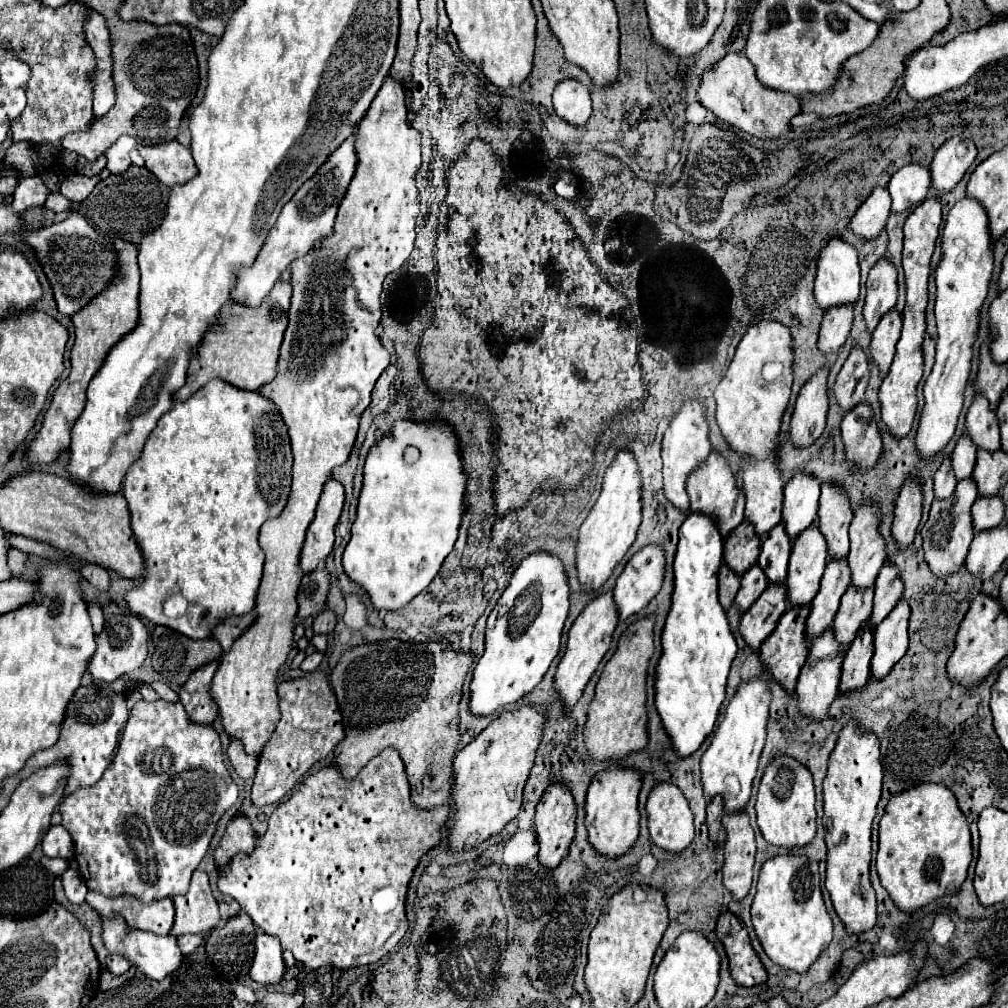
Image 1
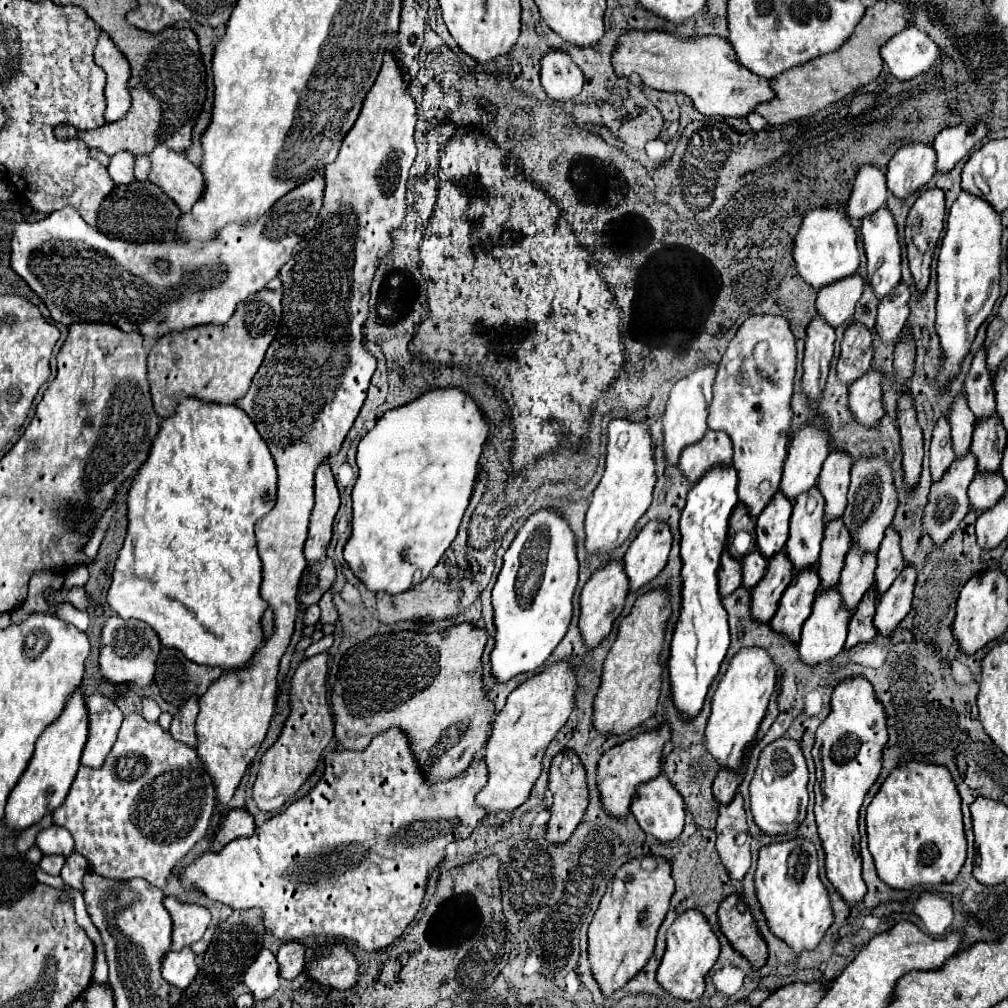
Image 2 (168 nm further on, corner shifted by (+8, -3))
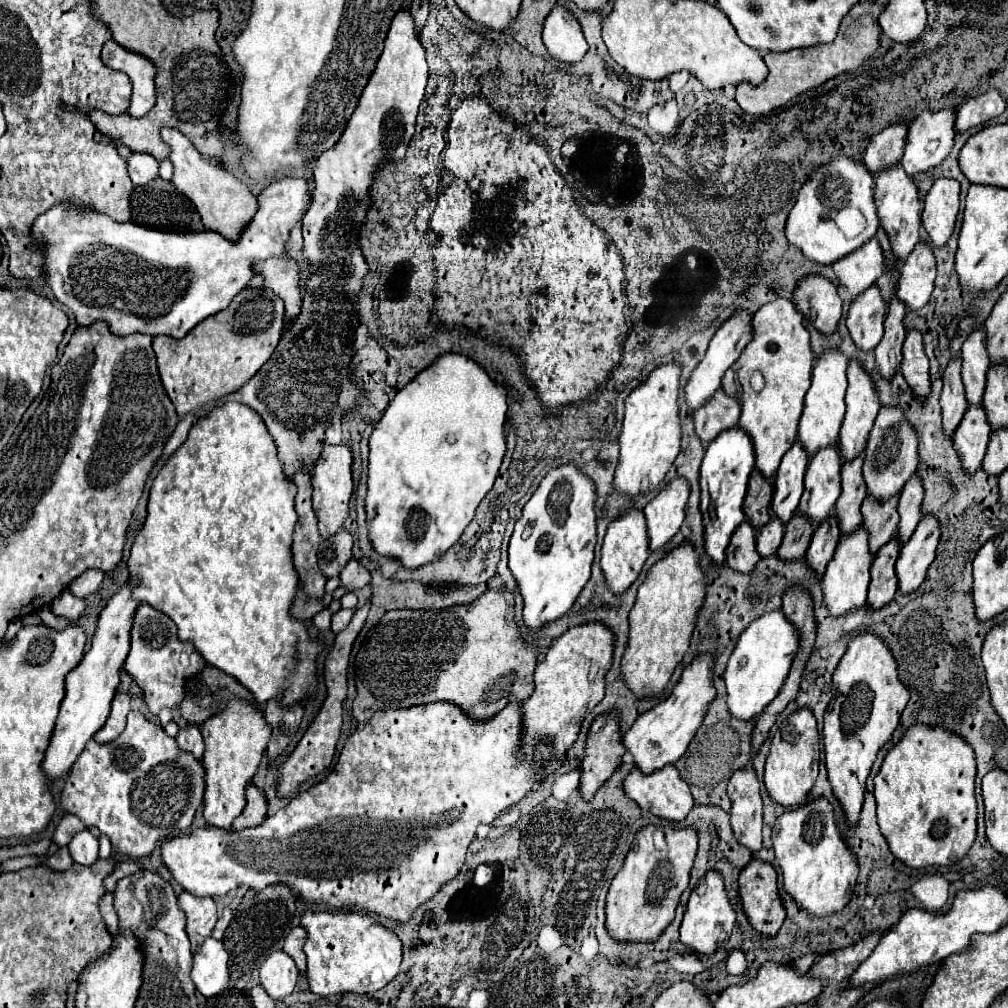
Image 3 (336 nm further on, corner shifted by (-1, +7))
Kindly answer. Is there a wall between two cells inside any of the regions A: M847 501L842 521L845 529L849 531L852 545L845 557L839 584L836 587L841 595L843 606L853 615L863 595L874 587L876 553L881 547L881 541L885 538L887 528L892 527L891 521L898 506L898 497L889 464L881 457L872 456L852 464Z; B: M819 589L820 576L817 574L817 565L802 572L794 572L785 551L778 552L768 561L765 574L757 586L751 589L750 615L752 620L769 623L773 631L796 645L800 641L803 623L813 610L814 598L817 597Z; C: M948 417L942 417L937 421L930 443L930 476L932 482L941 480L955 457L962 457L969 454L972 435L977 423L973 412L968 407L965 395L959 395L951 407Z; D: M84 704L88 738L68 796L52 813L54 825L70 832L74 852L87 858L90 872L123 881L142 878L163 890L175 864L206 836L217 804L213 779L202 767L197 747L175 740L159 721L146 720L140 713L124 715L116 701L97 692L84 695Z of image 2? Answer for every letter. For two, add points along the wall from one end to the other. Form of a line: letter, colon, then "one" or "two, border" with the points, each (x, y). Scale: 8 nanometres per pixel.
A: two, border (852, 545), (854, 544), (863, 552), (875, 553)
B: two, border (795, 572), (780, 596), (774, 613), (767, 622)
C: two, border (948, 417), (952, 452), (956, 456)
D: two, border (124, 715), (115, 740), (104, 762), (95, 768), (80, 766)

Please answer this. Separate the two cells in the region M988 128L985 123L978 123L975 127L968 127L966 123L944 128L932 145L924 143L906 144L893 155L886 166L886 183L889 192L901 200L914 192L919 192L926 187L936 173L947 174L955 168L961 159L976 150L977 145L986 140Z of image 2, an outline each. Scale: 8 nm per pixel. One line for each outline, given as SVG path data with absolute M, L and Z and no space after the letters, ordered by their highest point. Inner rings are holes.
M966 123L944 128L937 134L932 148L936 152L936 173L947 174L961 159L976 150L986 140L988 128L985 123L968 127Z
M924 143L906 144L893 155L886 166L886 183L889 192L901 200L914 192L919 192L926 187L936 175L936 152L932 145Z

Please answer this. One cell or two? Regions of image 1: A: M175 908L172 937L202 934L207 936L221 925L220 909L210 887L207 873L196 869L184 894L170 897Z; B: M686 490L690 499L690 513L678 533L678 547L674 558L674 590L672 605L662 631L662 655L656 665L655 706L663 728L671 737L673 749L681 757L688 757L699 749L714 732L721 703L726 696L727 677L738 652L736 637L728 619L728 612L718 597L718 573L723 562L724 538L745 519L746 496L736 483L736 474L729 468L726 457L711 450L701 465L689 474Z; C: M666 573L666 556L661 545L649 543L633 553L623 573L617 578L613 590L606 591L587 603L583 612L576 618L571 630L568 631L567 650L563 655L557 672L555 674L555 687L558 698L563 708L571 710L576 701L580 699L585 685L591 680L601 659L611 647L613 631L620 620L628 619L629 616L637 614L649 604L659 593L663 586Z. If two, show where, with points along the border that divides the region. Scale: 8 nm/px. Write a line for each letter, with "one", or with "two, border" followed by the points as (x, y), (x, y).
A: one
B: two, border (690, 511), (694, 510), (709, 514), (716, 522), (723, 538)
C: two, border (613, 589), (613, 600), (619, 620)

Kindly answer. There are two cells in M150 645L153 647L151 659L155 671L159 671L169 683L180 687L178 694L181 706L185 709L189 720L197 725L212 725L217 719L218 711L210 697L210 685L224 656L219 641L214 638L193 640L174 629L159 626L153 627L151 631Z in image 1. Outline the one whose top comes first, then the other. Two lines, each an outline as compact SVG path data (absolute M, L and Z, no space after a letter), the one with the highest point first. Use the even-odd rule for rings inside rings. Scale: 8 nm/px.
M165 626L153 627L150 645L153 647L151 659L153 659L155 671L159 671L169 683L173 683L180 688L187 683L189 676L192 676L196 669L207 664L213 664L213 662L220 664L224 656L224 650L217 639L193 640L174 629L165 628Z
M213 662L196 669L178 691L181 706L194 724L212 725L217 719L218 711L210 697L210 685L217 666L218 663Z

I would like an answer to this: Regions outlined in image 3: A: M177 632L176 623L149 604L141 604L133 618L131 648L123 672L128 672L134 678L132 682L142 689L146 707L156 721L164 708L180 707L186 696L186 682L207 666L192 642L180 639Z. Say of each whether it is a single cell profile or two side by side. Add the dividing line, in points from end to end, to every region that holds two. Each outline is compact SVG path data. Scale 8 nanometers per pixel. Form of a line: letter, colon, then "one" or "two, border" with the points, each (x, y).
A: one

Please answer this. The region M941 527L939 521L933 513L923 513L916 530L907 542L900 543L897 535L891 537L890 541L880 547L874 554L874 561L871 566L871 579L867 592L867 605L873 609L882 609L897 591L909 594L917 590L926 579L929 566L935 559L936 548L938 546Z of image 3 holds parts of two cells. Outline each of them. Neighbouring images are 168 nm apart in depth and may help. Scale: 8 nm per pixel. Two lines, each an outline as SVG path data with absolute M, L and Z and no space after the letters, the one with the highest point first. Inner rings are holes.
M923 513L916 530L907 542L901 543L895 564L899 592L909 594L926 579L929 566L935 559L941 527L933 513Z
M897 535L880 547L874 554L871 566L871 579L867 592L867 605L873 609L882 609L896 595L899 585L895 564L898 560L901 543Z

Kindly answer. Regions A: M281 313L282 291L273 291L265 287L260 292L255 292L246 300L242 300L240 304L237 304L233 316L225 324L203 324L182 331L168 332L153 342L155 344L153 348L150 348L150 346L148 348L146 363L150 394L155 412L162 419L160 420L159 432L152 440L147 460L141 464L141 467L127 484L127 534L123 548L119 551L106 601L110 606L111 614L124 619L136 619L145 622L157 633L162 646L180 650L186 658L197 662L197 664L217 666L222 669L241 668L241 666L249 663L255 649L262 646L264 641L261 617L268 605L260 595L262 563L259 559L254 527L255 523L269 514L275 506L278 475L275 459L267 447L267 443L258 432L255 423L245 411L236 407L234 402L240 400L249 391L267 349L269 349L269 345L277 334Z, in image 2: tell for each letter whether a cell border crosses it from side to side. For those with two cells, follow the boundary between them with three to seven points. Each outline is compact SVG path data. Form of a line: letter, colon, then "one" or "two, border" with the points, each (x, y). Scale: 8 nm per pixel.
A: two, border (233, 403), (206, 401), (198, 396), (184, 395), (175, 404), (172, 412), (162, 417)

